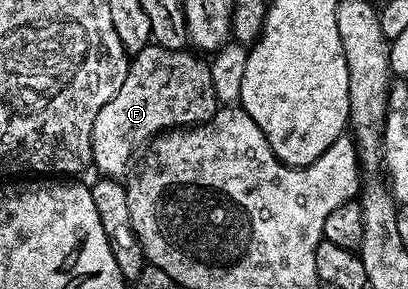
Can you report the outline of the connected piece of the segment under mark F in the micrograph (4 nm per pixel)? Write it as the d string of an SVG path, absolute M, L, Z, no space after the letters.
M151 42L132 56L124 86L96 114L90 135L93 167L98 167L106 178L125 177L135 163L137 148L145 149L161 133L211 120L219 107L216 90L212 90L210 65L205 59L193 56L190 50L161 48Z

